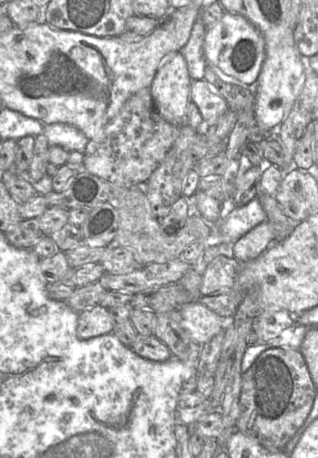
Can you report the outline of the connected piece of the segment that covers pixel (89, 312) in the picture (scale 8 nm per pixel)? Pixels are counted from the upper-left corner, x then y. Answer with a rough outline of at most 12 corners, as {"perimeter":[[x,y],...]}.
{"perimeter":[[97,304],[79,313],[77,336],[92,340],[110,335],[115,323]]}

